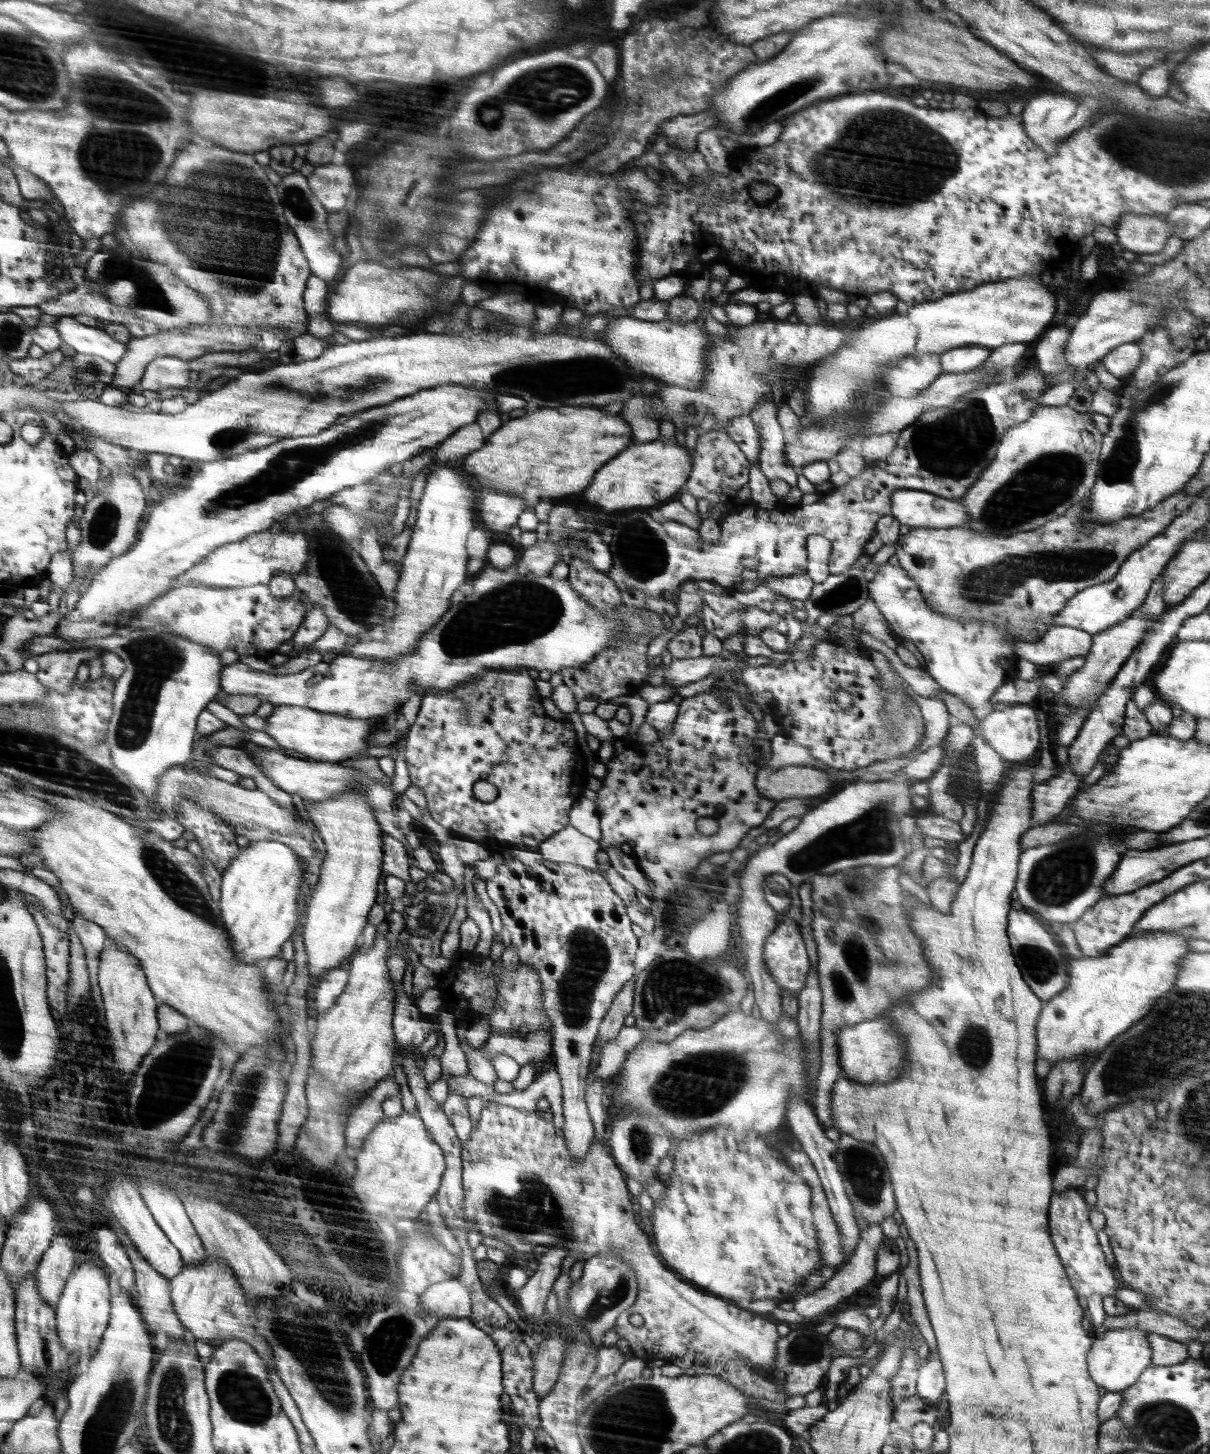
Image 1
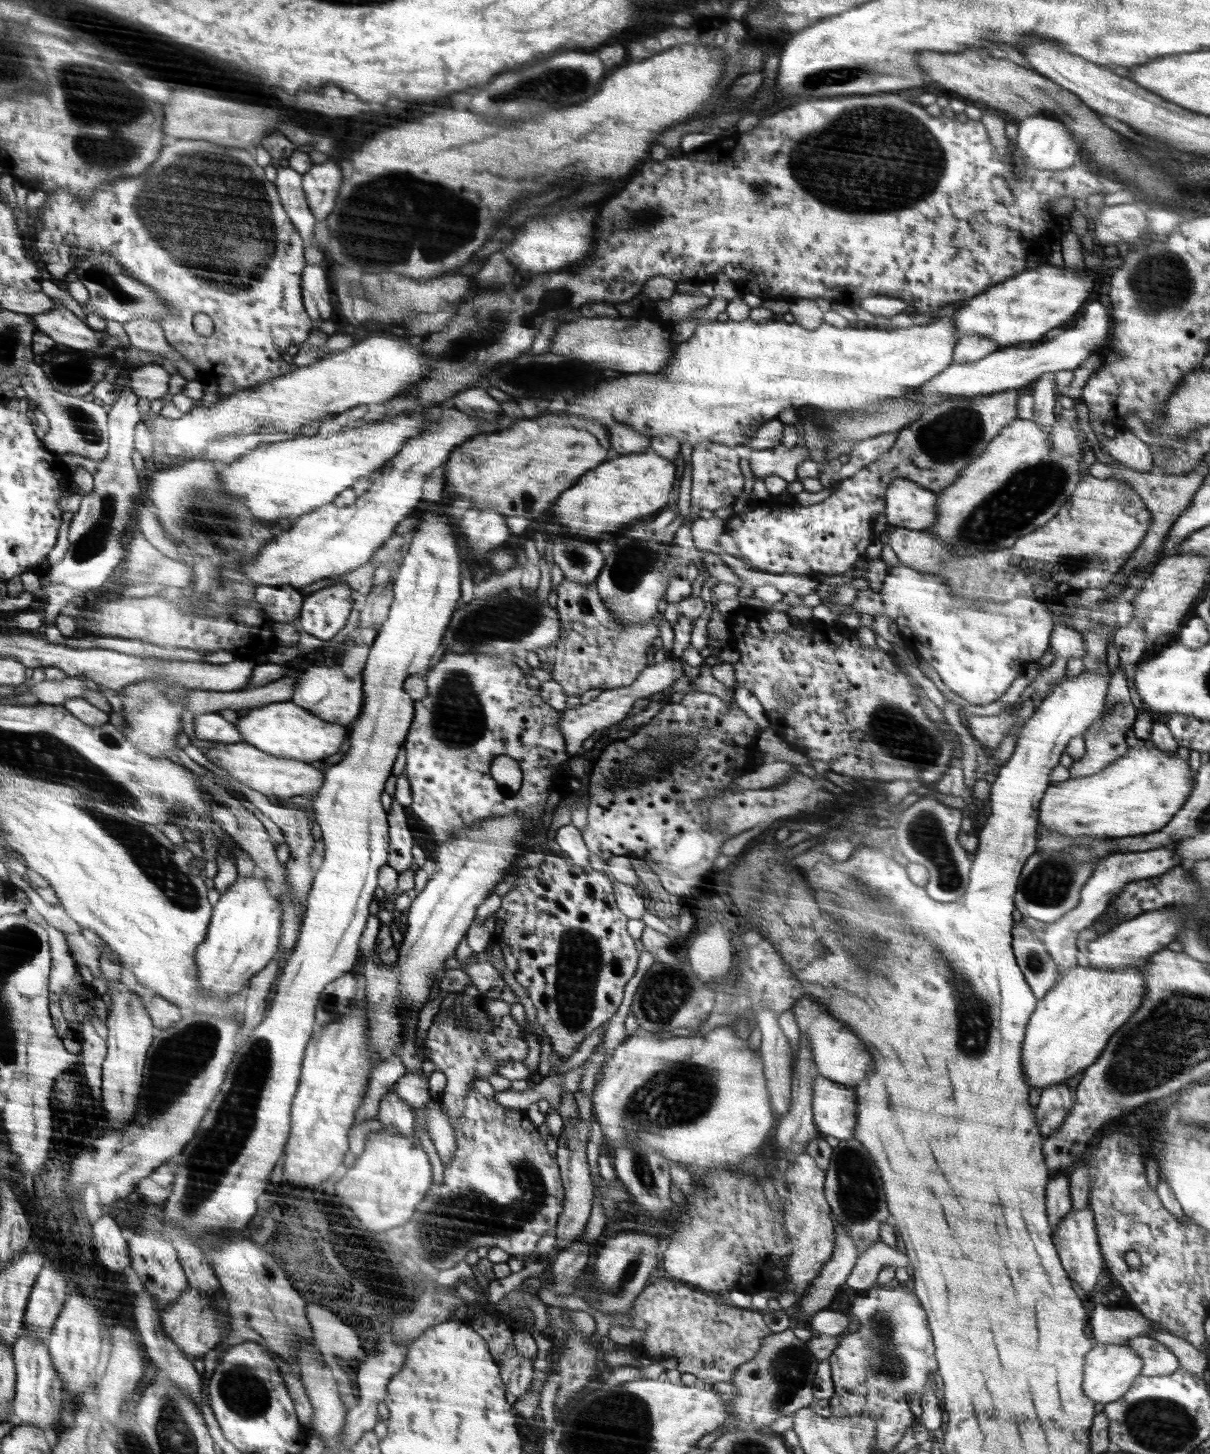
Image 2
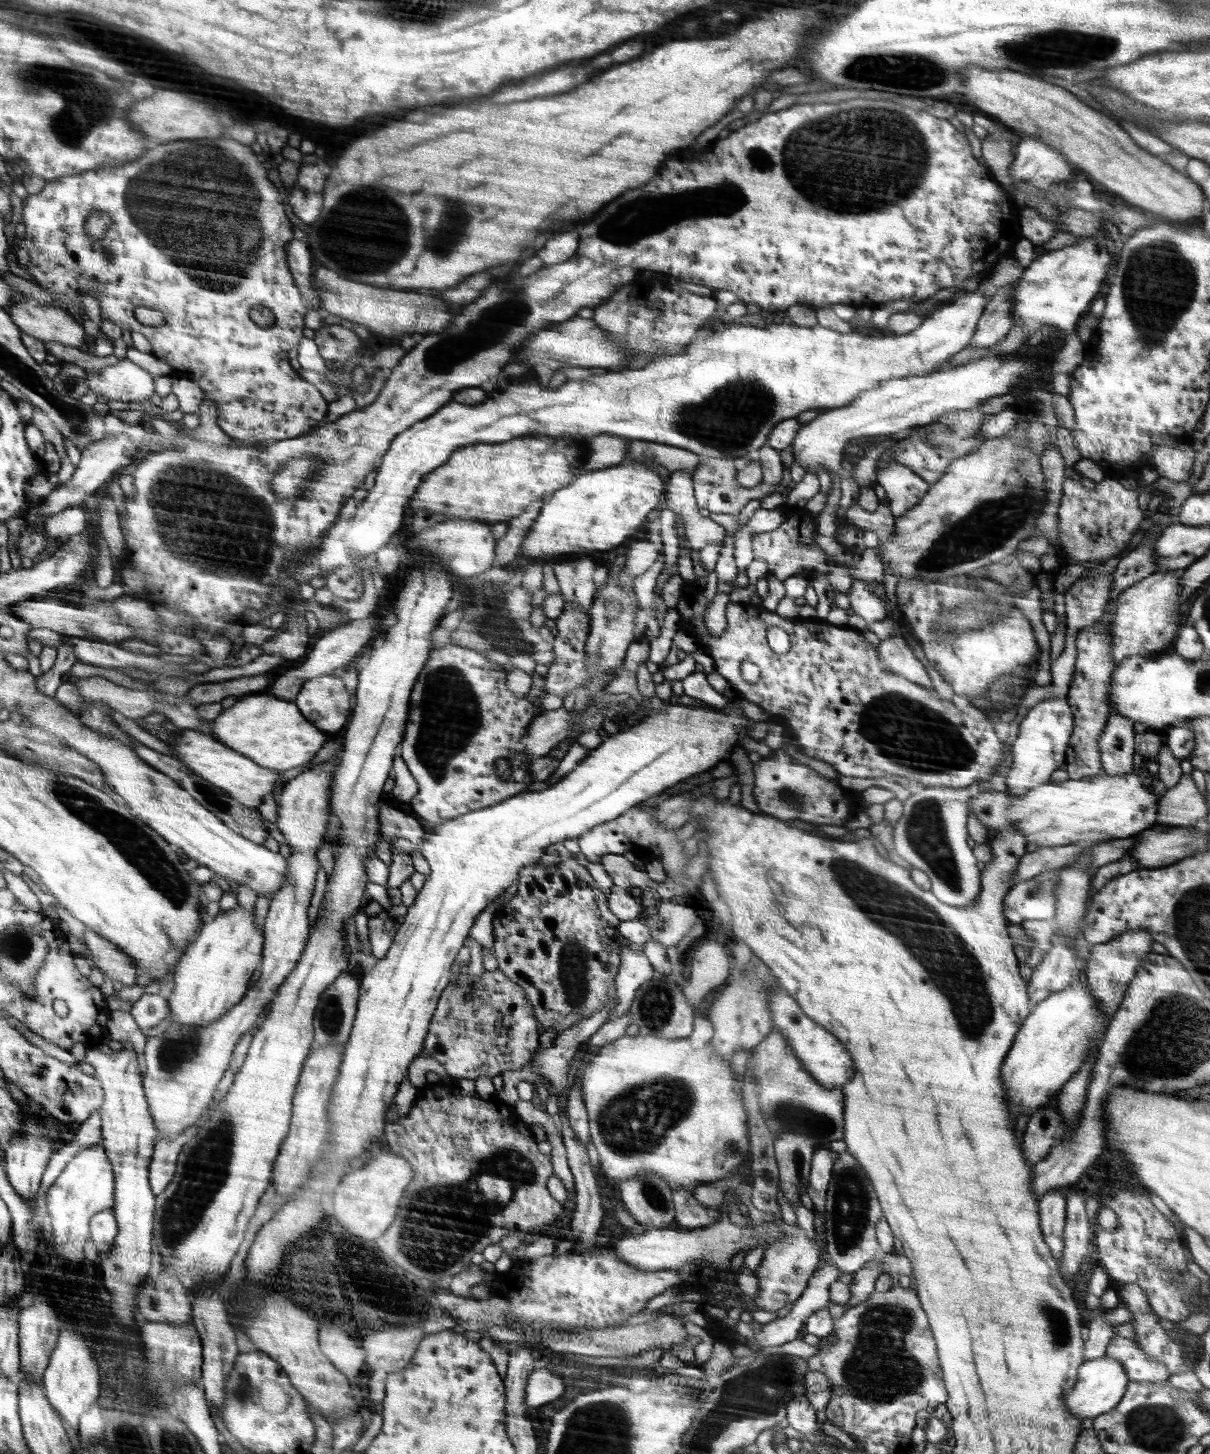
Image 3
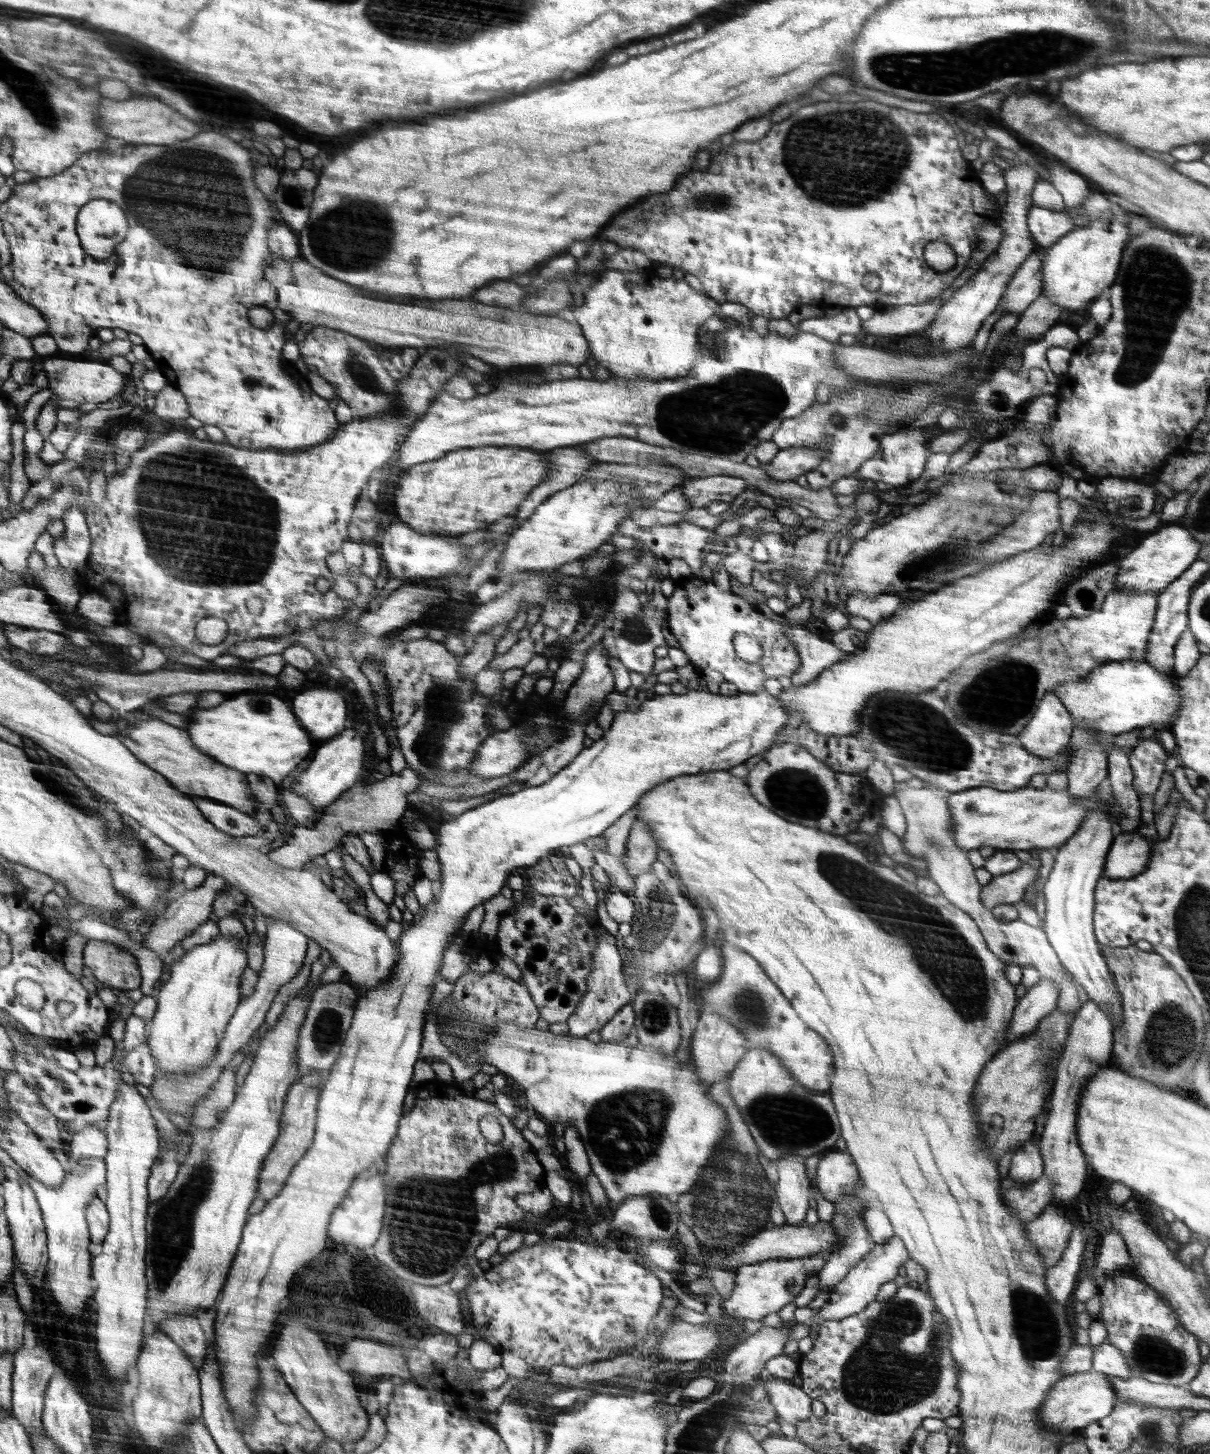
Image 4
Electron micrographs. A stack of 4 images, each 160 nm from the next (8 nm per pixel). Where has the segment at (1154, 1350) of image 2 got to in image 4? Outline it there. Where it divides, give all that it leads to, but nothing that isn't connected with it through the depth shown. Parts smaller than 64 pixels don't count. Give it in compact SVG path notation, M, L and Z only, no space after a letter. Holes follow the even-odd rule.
M1108 1341L1095 1345L1092 1353L1092 1371L1106 1373L1110 1378L1134 1378L1132 1369L1126 1364L1123 1352Z

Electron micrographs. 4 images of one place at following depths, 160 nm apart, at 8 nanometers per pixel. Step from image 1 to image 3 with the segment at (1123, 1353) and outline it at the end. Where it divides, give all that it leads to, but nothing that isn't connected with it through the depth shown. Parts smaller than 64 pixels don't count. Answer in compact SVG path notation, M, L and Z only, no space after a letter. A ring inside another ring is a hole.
M1110 1356L1086 1360L1081 1364L1077 1378L1077 1386L1070 1391L1067 1406L1074 1415L1080 1416L1080 1419L1087 1423L1094 1417L1113 1411L1122 1400L1129 1384L1126 1369L1122 1367L1122 1363Z

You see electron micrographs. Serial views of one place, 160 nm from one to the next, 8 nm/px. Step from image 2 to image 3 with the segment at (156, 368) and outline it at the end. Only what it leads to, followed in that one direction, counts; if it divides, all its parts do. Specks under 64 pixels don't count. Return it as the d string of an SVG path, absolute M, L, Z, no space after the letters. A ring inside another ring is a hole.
M130 358L117 361L116 364L102 369L99 374L90 372L88 368L88 373L89 392L95 392L97 396L106 396L110 401L140 402L152 398L157 393L156 379L158 376L152 376L148 370L132 362Z

